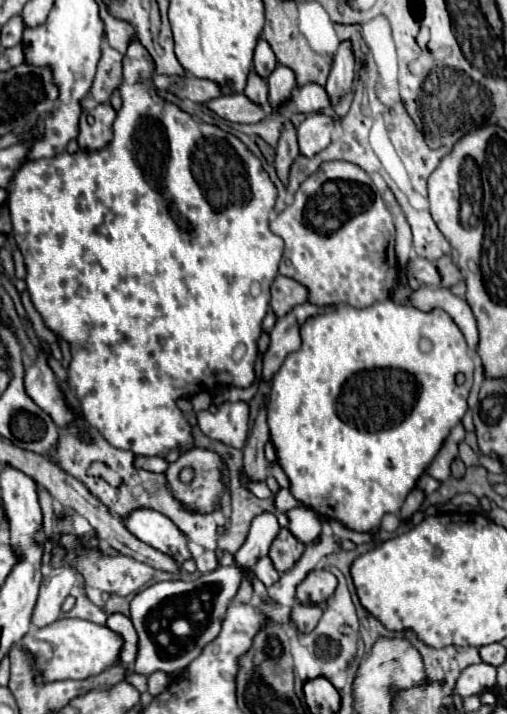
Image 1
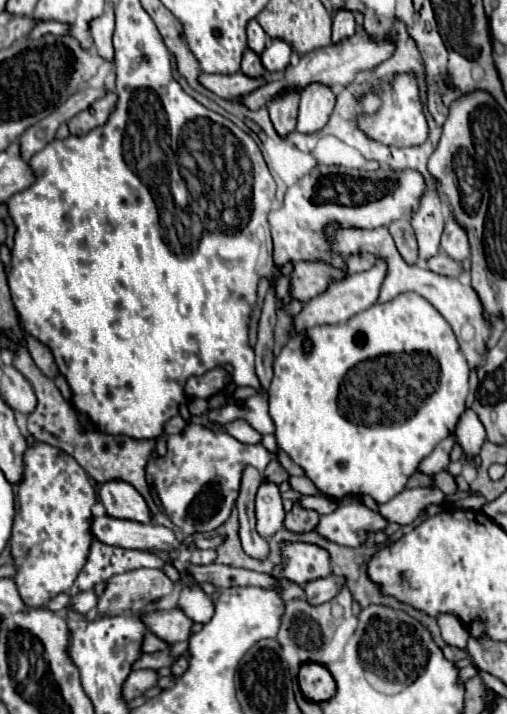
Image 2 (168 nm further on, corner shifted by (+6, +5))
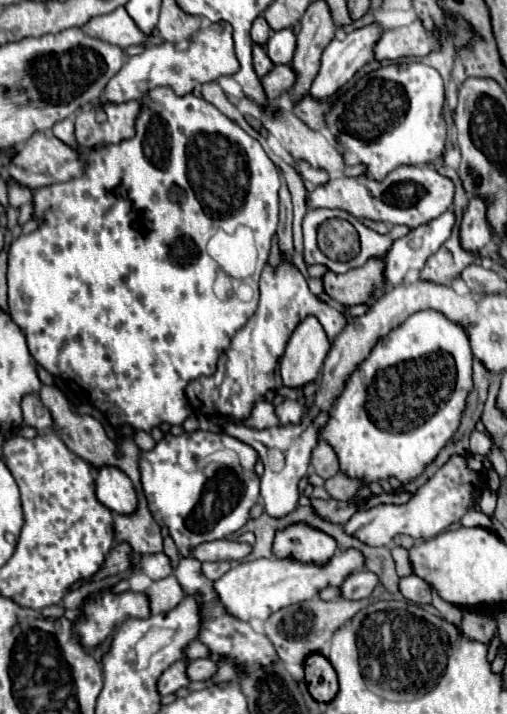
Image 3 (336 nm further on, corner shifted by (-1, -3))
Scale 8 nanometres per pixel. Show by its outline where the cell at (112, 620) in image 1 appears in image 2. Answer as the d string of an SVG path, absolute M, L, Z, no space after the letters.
M147 633L145 639L143 639L143 651L145 653L153 653L153 651L163 651L163 649L169 649L171 645L163 639L159 639L155 633Z

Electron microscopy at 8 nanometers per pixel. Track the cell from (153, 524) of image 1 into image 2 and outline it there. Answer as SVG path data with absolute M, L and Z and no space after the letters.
M119 479L101 483L97 489L97 495L107 509L107 515L111 517L139 521L139 523L147 523L151 519L145 499L131 483L125 483Z

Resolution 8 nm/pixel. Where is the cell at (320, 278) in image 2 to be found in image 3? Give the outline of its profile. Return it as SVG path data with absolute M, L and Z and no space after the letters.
M370 259L362 267L350 269L344 275L326 271L322 275L324 293L344 307L366 303L370 301L372 291L382 285L382 269L382 259Z

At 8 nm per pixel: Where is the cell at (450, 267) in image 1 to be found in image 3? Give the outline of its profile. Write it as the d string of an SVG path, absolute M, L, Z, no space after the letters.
M474 197L464 209L460 223L460 245L464 251L478 253L490 241L490 227L486 223L486 205Z

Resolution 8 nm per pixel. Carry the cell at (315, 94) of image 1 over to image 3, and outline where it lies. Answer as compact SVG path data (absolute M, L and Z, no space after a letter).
M416 19L414 23L384 31L374 43L374 59L376 61L398 61L402 57L424 57L432 49L438 49L436 37L422 29L422 23Z

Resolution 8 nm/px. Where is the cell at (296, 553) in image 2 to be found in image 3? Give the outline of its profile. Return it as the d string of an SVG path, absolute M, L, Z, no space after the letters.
M292 525L274 539L274 555L278 559L298 559L300 563L330 563L336 555L336 541L326 533L314 531L306 525Z

